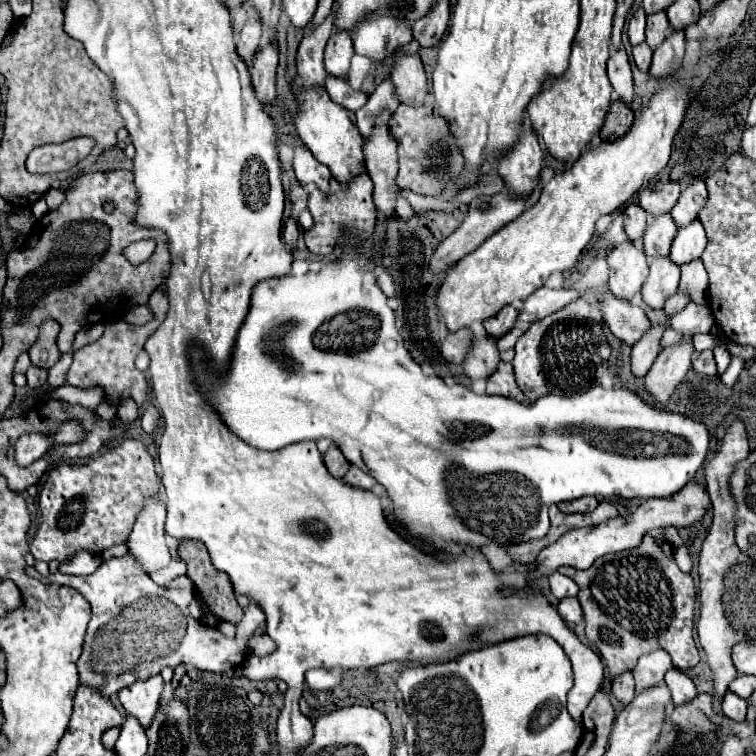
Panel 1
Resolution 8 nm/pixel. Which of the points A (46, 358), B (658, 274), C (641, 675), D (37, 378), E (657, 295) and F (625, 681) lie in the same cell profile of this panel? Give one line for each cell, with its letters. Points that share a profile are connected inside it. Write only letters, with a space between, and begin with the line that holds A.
A
B E
C
D
F

